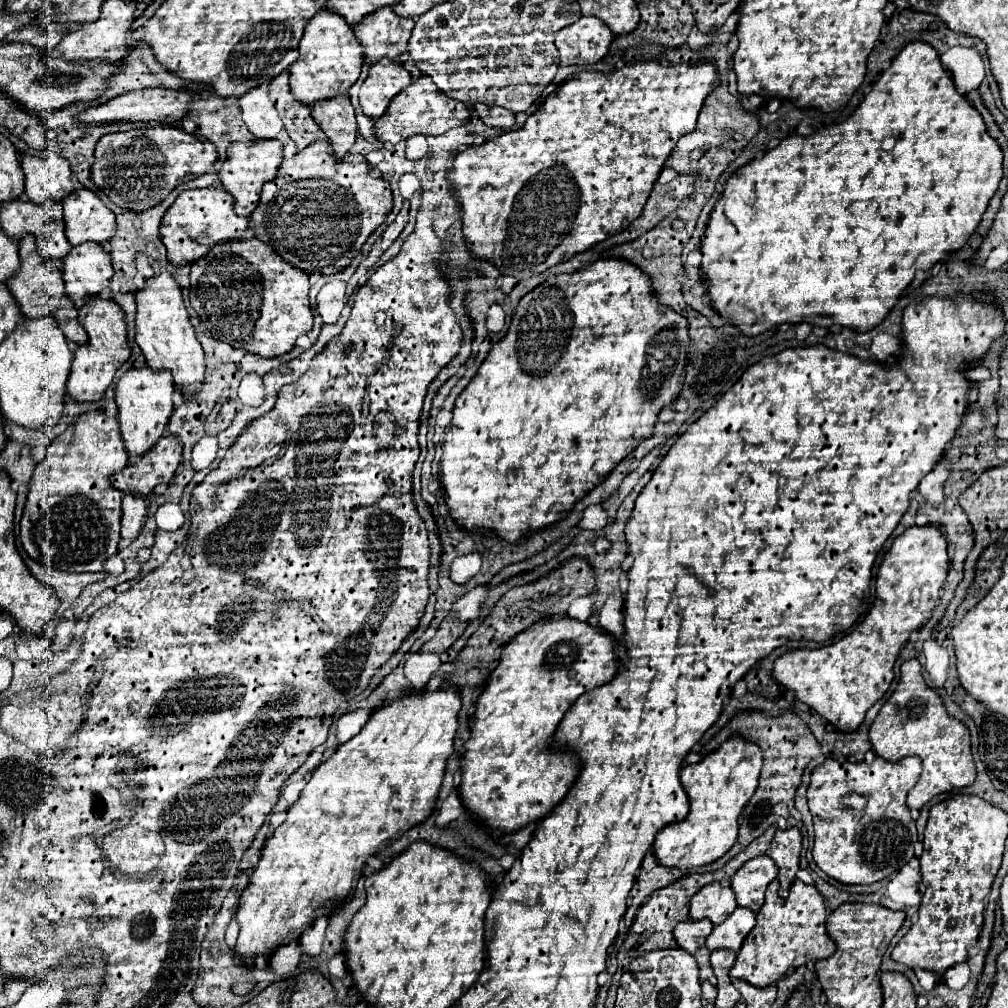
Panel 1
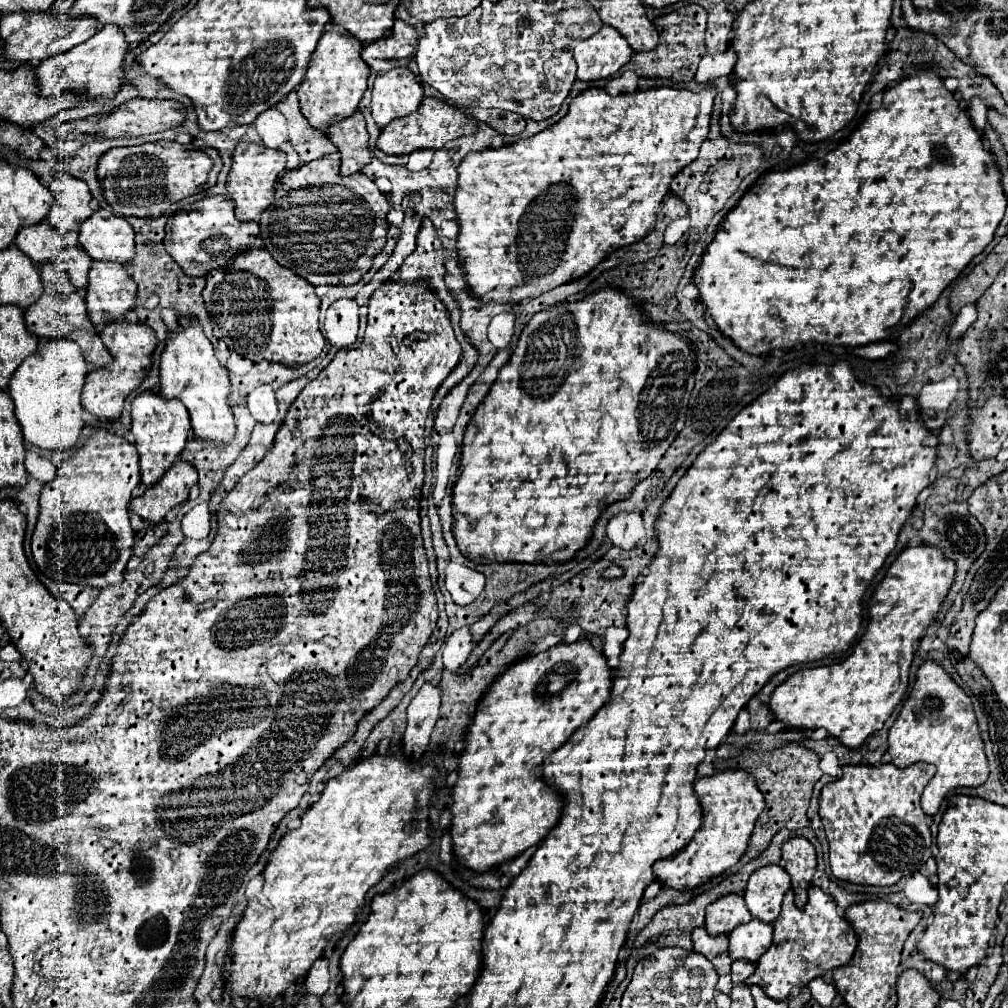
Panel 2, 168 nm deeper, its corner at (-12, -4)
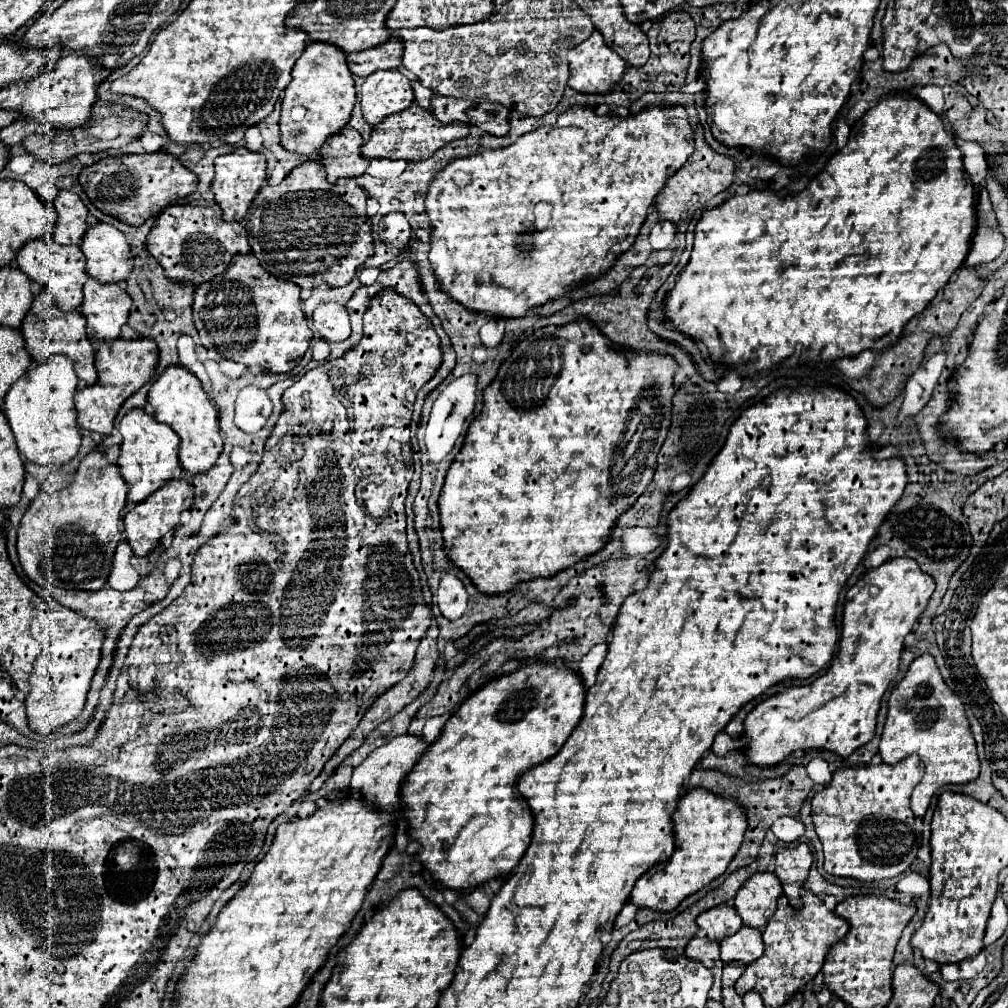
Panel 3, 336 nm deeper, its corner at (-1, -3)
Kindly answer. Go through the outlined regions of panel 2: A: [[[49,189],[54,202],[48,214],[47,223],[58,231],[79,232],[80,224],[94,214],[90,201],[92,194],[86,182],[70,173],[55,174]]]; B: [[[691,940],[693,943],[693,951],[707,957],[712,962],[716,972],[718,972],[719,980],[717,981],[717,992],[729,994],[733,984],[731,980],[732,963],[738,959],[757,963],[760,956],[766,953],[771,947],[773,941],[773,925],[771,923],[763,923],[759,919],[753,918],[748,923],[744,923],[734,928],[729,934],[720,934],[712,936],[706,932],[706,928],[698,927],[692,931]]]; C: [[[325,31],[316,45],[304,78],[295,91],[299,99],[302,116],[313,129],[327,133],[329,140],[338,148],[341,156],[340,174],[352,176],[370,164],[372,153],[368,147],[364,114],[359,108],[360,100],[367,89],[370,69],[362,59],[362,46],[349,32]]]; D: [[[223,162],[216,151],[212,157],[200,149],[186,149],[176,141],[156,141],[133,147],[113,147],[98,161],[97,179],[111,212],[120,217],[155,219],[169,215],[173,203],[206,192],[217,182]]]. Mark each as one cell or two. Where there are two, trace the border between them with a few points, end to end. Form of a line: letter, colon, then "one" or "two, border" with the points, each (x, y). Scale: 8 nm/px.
A: one
B: two, border (727, 934), (727, 954), (733, 961)
C: two, border (359, 108), (342, 120), (337, 120), (327, 132)
D: one

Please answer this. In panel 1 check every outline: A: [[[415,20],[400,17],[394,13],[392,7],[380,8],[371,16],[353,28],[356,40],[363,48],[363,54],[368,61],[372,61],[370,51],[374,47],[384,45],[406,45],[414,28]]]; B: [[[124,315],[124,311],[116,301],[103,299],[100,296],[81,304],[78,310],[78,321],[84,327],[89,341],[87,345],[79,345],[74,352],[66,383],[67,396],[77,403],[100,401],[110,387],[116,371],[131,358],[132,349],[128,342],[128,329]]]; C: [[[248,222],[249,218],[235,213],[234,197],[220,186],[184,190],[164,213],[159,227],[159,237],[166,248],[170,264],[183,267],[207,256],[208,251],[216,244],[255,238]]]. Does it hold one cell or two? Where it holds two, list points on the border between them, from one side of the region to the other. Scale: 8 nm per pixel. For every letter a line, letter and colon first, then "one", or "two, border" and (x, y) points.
A: one
B: one
C: one

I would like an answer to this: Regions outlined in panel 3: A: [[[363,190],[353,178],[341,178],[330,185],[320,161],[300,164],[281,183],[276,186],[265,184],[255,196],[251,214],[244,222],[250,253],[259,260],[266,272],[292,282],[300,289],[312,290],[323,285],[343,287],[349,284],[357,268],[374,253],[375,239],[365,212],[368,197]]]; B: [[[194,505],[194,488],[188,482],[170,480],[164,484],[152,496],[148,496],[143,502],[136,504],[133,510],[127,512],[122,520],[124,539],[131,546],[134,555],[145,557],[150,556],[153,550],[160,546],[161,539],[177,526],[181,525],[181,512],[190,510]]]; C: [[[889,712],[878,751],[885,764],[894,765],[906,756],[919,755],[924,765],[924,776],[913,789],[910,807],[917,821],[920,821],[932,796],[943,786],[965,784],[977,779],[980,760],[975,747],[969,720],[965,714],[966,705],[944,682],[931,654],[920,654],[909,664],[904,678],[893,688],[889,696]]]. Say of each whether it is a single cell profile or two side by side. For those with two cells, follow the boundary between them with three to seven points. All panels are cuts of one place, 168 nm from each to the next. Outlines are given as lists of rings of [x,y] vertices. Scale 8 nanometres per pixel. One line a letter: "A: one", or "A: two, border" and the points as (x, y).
A: one
B: one
C: one

